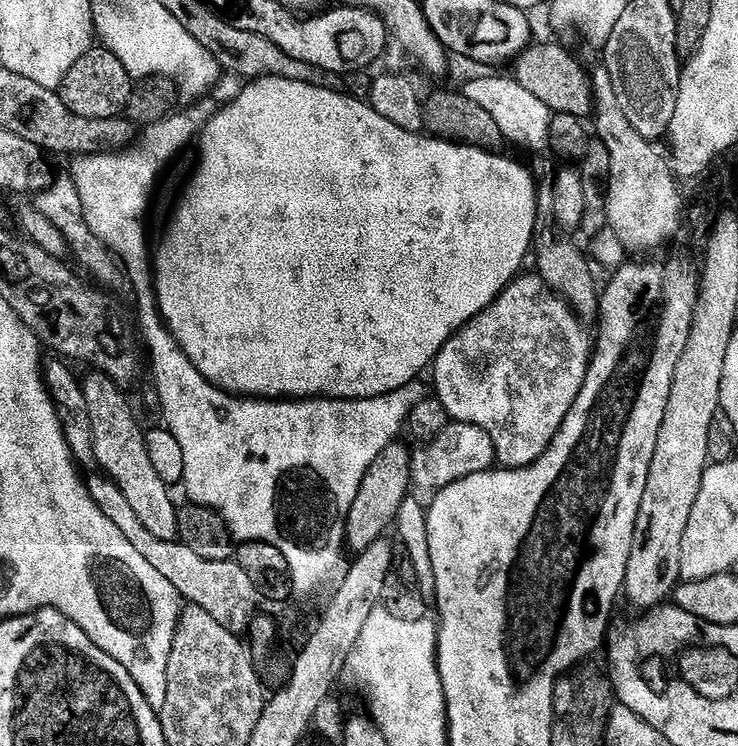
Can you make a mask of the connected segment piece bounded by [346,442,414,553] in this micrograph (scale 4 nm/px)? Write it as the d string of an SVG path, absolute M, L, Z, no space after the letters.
M393 442L374 458L370 470L366 470L366 478L362 478L362 486L358 490L358 498L354 498L354 506L346 521L346 544L349 549L356 548L357 553L367 550L374 542L385 539L384 532L393 527L398 518L398 510L402 502L413 491L412 458L413 453L401 442Z

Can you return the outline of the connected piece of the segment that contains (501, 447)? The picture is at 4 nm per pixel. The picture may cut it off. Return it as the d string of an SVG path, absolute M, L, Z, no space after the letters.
M521 274L504 293L442 346L434 361L434 396L458 424L473 424L486 430L496 451L496 460L506 468L525 468L542 455L558 434L566 414L584 388L594 344L584 333L585 325L538 274Z

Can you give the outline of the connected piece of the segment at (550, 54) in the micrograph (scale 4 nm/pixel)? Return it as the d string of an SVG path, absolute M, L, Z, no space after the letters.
M533 43L520 56L518 60L520 73L515 73L514 79L534 98L546 102L546 106L555 113L574 115L579 118L587 118L593 115L596 108L596 94L594 80L588 72L563 48L560 44Z

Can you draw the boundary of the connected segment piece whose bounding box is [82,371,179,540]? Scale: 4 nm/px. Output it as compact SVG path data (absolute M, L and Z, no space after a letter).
M93 371L92 376L84 376L82 383L84 385L84 393L86 394L86 406L90 410L90 426L94 434L94 454L96 455L97 465L102 469L103 475L109 480L115 482L118 490L126 498L126 502L130 502L130 510L134 510L134 514L138 514L142 526L146 526L146 530L150 530L150 534L154 534L163 540L175 540L179 534L176 525L176 515L178 504L172 501L169 485L162 482L162 478L158 478L154 465L150 462L150 454L146 454L146 442L144 441L145 429L140 428L140 424L136 421L136 416L132 413L132 408L128 405L128 400L123 396L121 385L113 382L109 376L103 376L101 372Z

